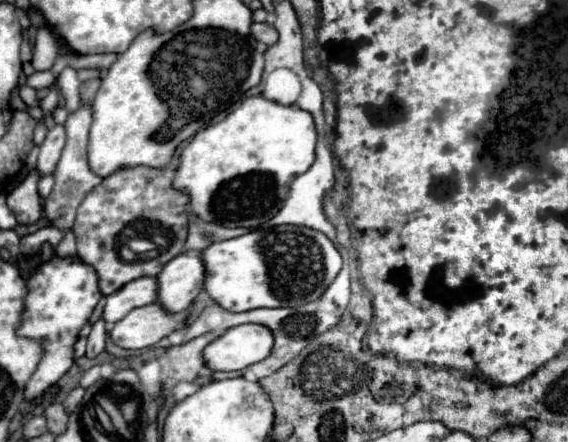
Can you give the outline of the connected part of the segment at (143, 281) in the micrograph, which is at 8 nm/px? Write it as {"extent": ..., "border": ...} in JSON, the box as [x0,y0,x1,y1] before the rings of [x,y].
{"extent":[102,277,156,323],"border":[[[140,277],[106,297],[106,307],[104,307],[102,319],[106,323],[116,323],[116,321],[120,321],[120,317],[128,315],[132,309],[150,305],[154,301],[156,301],[156,279]]]}

